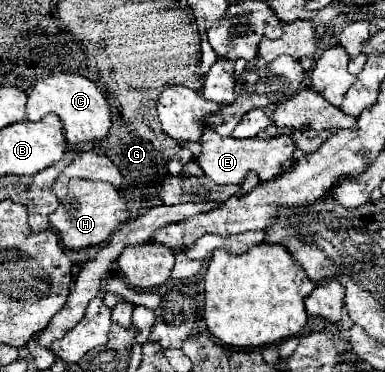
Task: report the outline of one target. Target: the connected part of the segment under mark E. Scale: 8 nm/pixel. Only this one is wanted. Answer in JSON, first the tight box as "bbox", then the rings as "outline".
{"bbox":[196,128,296,184],"outline":[[[206,128],[200,146],[202,146],[202,156],[196,158],[196,162],[206,172],[206,176],[210,176],[216,184],[242,184],[250,172],[254,172],[260,182],[268,182],[280,176],[280,172],[296,160],[296,142],[290,136],[278,136],[272,140],[270,138],[236,140],[236,138],[218,136],[212,128]]]}

